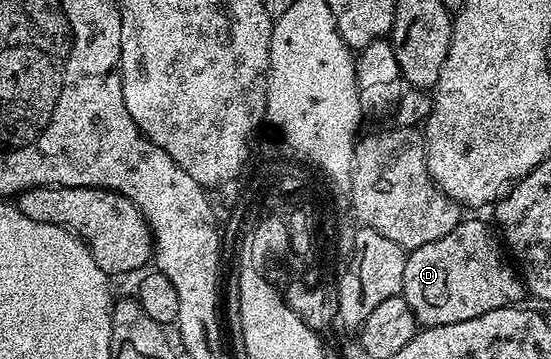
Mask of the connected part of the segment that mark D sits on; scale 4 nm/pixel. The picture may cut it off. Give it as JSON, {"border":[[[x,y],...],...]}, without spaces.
{"border":[[[477,219],[462,220],[441,239],[423,244],[422,247],[412,249],[406,254],[401,296],[411,307],[418,324],[426,328],[462,322],[499,307],[518,304],[519,299],[525,295],[524,282],[506,258],[508,259],[506,250],[491,225],[489,227]]]}

